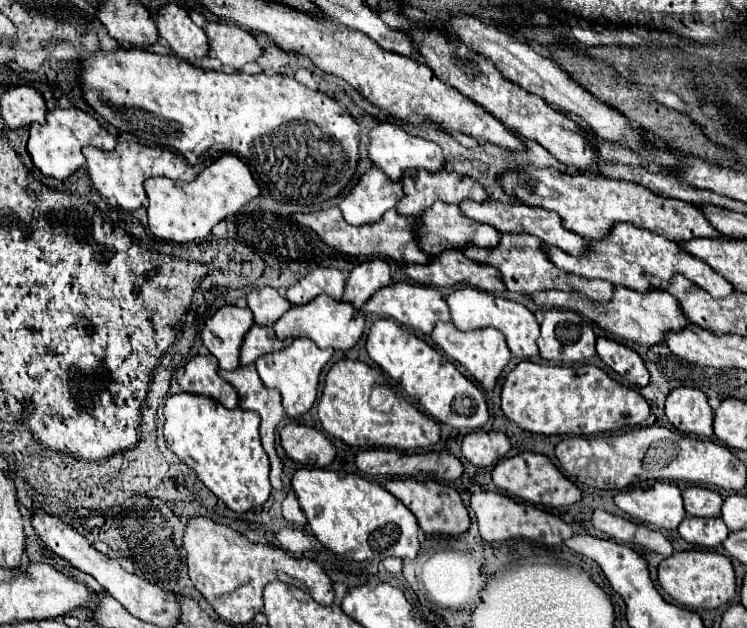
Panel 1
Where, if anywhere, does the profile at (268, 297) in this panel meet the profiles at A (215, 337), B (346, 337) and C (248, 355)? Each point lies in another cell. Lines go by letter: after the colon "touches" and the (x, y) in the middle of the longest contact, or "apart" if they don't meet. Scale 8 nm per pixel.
A: touches (251, 313)
B: touches (282, 315)
C: touches (263, 325)

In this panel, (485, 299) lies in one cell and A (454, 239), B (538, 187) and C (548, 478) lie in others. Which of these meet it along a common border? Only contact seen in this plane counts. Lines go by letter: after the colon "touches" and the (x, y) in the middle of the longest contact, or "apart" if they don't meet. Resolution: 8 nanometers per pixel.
A: apart
B: apart
C: apart

